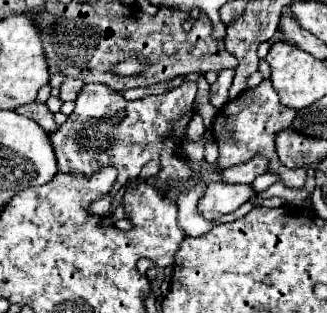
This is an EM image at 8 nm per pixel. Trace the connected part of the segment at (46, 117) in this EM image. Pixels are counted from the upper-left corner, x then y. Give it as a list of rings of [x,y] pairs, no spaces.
[[[32,102],[32,104],[28,104],[28,106],[20,106],[20,110],[16,110],[16,112],[20,112],[22,116],[28,116],[28,118],[32,118],[34,122],[38,122],[38,124],[44,128],[44,132],[48,132],[48,134],[52,134],[52,132],[56,132],[56,130],[60,128],[60,126],[54,122],[54,114],[48,110],[46,104]]]

